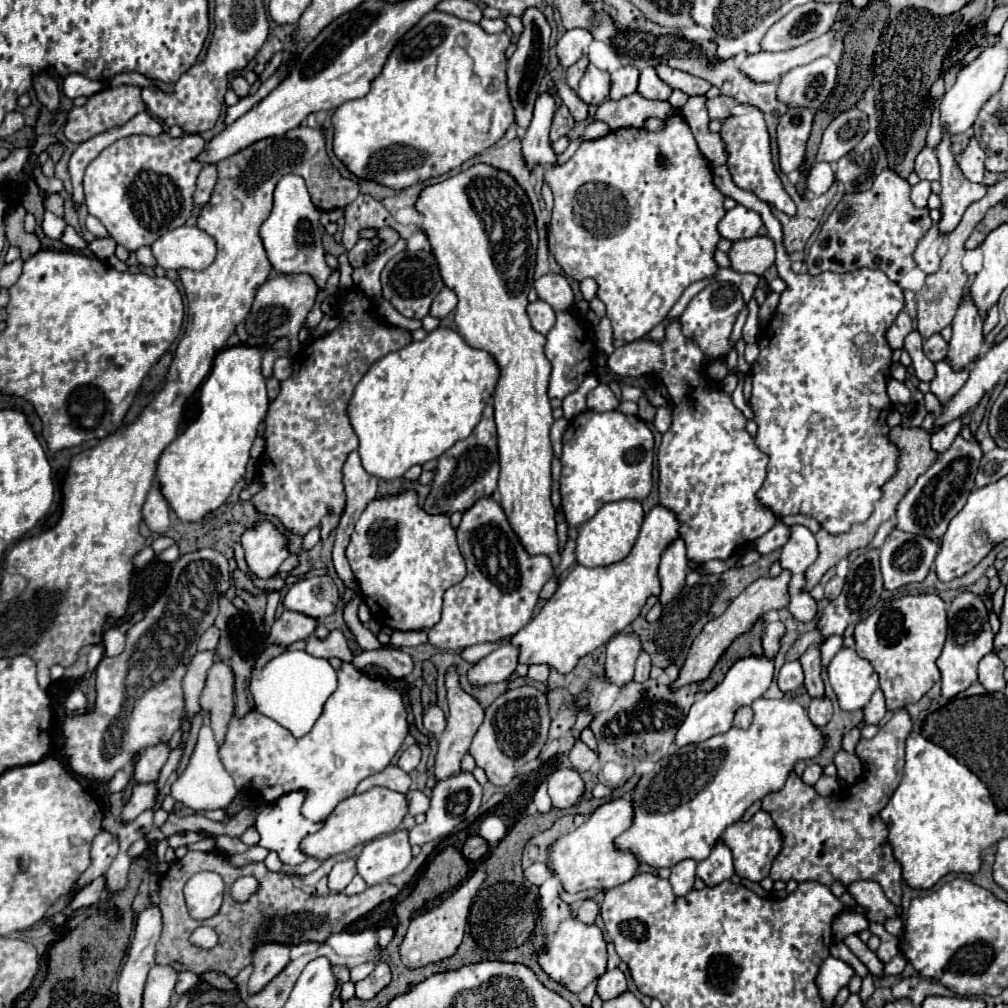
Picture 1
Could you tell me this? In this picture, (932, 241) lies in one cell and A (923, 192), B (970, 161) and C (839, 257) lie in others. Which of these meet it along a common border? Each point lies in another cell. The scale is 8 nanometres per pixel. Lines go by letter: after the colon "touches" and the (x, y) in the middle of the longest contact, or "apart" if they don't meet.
A: apart
B: apart
C: touches (917, 245)

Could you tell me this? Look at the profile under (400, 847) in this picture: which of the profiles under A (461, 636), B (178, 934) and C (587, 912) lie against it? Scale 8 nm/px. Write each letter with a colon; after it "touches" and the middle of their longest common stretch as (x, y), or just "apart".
A: apart
B: touches (378, 882)
C: apart

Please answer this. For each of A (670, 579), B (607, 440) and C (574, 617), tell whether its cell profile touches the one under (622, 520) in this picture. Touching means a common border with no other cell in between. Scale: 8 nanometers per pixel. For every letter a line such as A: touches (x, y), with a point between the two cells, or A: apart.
A: apart
B: touches (604, 504)
C: touches (622, 558)

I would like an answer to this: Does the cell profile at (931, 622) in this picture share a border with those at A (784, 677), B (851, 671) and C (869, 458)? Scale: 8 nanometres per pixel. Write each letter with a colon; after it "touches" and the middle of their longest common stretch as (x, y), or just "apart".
A: apart
B: touches (869, 664)
C: apart

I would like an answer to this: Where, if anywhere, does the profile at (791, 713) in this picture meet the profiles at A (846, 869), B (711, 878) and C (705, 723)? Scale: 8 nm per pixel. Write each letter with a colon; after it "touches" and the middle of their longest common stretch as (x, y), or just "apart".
A: touches (781, 787)
B: touches (709, 853)
C: touches (704, 740)

